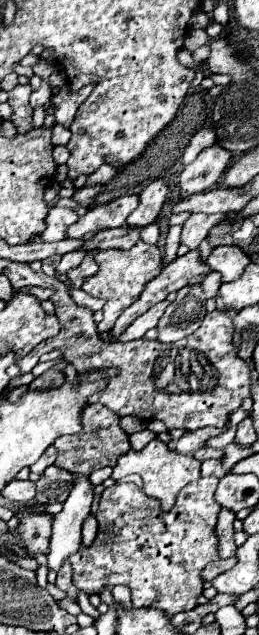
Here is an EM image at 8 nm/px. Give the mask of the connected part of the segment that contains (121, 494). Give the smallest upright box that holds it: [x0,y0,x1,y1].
[70,477,220,619]

